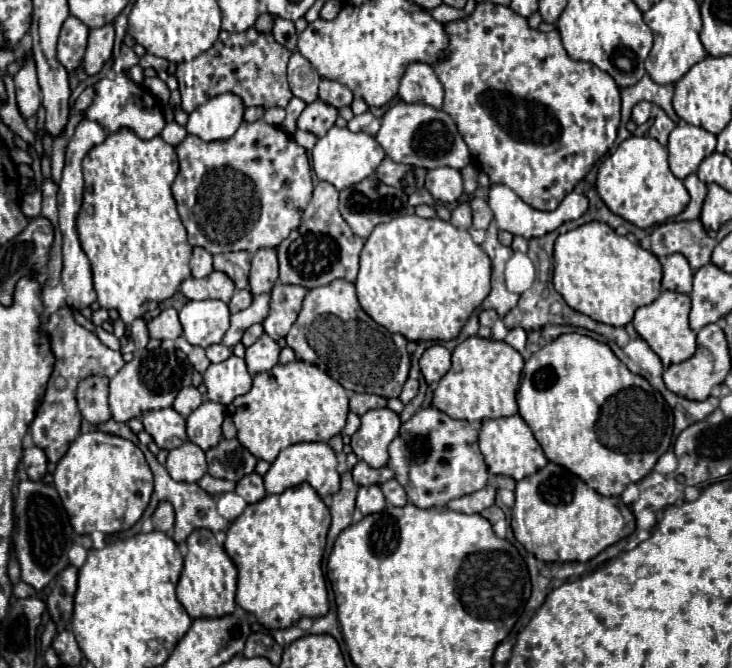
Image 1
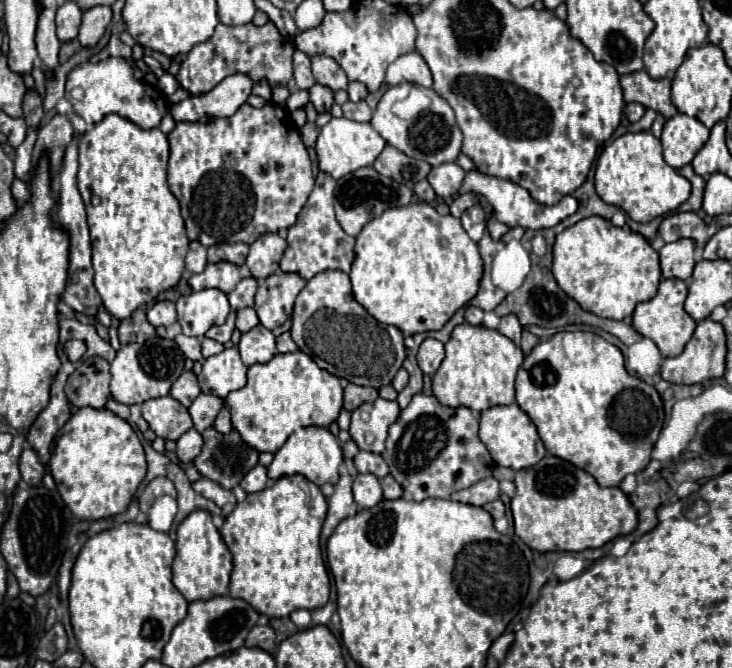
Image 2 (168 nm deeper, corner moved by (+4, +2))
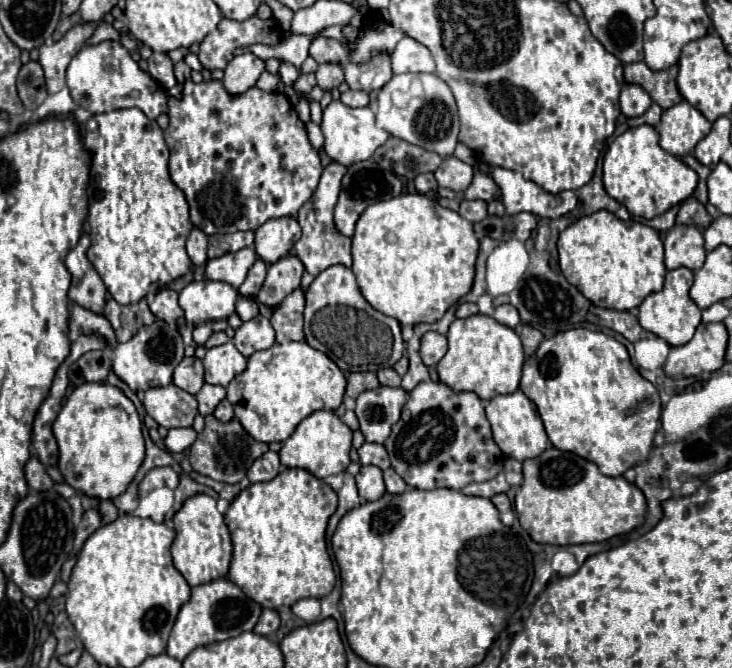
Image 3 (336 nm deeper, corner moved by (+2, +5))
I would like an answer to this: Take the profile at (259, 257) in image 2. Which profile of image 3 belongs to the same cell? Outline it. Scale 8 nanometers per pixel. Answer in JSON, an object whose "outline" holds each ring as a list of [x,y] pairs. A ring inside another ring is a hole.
{"outline":[[[274,218],[256,230],[254,250],[260,260],[264,260],[266,264],[274,264],[280,258],[288,256],[298,238],[300,226],[296,218]]]}

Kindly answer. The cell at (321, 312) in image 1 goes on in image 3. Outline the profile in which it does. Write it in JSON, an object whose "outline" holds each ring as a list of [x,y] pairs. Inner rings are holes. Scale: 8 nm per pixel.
{"outline":[[[334,266],[320,272],[306,290],[304,308],[306,342],[324,352],[342,372],[378,372],[392,368],[404,352],[404,340],[398,320],[374,310],[356,284],[350,268]],[[344,308],[346,308],[346,362],[344,362]]]}

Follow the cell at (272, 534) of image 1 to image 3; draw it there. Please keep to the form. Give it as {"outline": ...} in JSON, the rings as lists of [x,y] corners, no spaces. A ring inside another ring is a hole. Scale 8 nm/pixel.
{"outline":[[[286,468],[270,482],[250,484],[238,494],[234,504],[230,504],[228,512],[224,514],[234,544],[228,580],[238,584],[238,588],[242,588],[242,592],[246,592],[246,596],[250,596],[260,606],[274,610],[282,606],[292,606],[302,598],[328,596],[334,588],[336,576],[332,560],[326,552],[324,536],[328,518],[336,512],[336,506],[336,492],[324,480],[312,476],[302,468]]]}

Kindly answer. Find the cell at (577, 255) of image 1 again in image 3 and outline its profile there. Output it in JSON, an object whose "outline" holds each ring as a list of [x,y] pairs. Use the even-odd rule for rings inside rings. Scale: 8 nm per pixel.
{"outline":[[[608,210],[594,212],[570,224],[558,238],[558,254],[560,254],[560,270],[574,284],[582,296],[586,296],[592,304],[610,310],[632,310],[642,304],[642,300],[652,294],[660,292],[664,286],[664,246],[658,232],[640,222],[622,222]]]}

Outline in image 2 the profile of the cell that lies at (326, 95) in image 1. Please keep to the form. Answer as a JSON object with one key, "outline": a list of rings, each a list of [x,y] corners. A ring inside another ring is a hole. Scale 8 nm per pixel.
{"outline":[[[314,55],[312,57],[312,73],[318,83],[332,87],[332,91],[348,87],[348,77],[346,77],[344,69],[328,55]]]}

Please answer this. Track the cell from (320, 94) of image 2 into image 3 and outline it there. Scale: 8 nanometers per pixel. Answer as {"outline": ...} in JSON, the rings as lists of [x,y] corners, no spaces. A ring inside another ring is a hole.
{"outline":[[[320,64],[316,70],[316,82],[322,90],[334,90],[344,82],[344,68],[340,64]]]}

